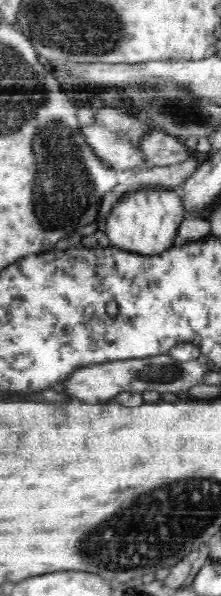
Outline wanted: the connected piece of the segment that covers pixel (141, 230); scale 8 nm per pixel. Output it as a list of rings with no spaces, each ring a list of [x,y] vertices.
[[[144,188],[128,192],[124,198],[120,198],[100,227],[107,234],[112,247],[154,256],[166,252],[174,244],[178,228],[186,215],[179,191]]]

